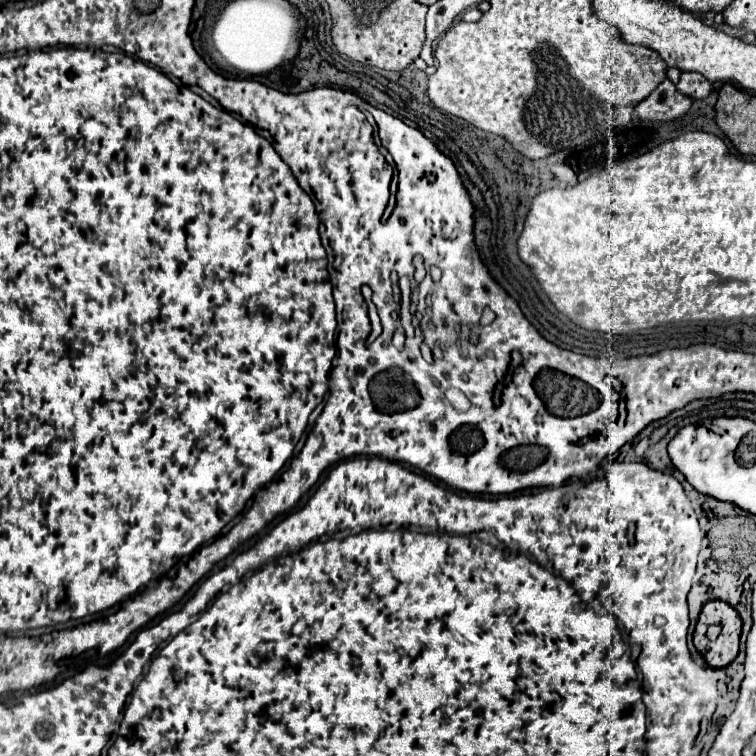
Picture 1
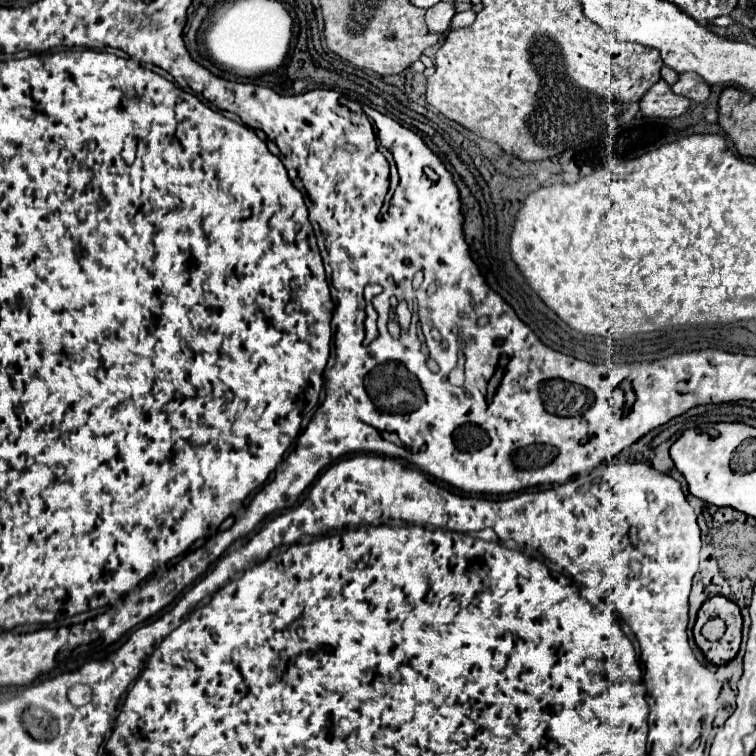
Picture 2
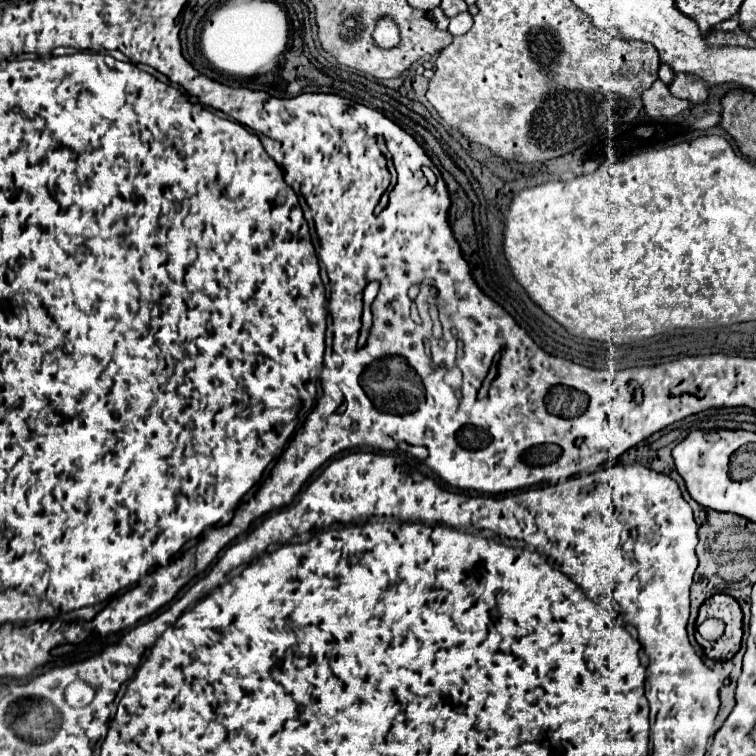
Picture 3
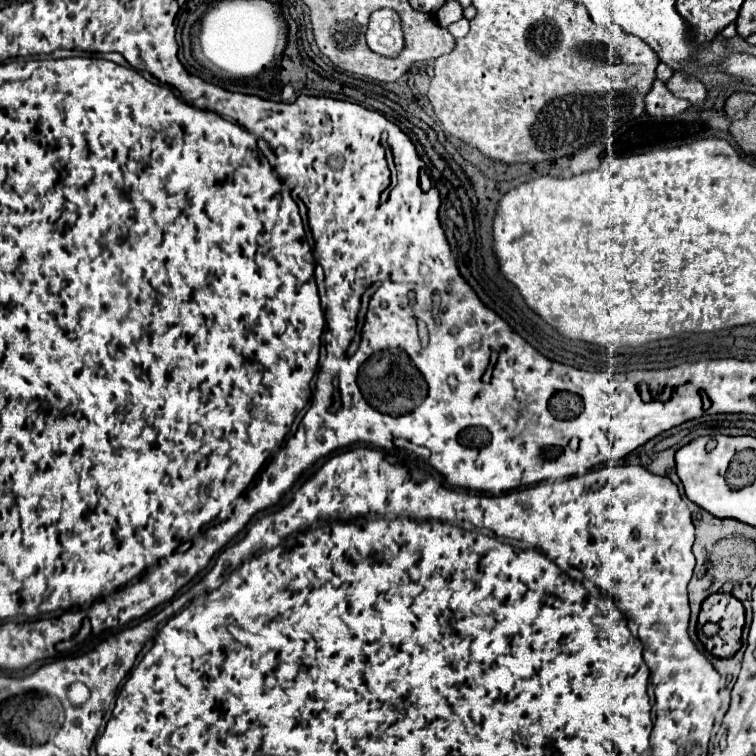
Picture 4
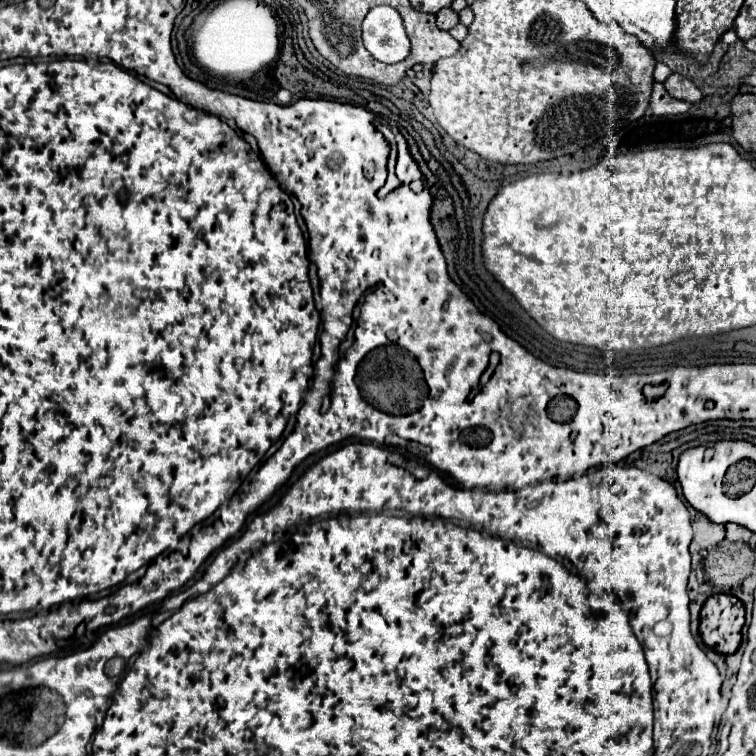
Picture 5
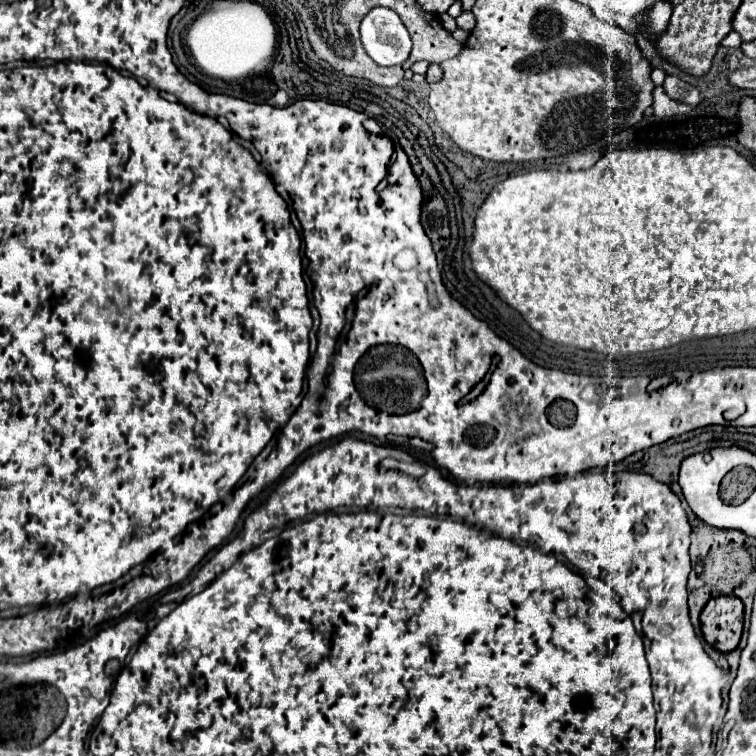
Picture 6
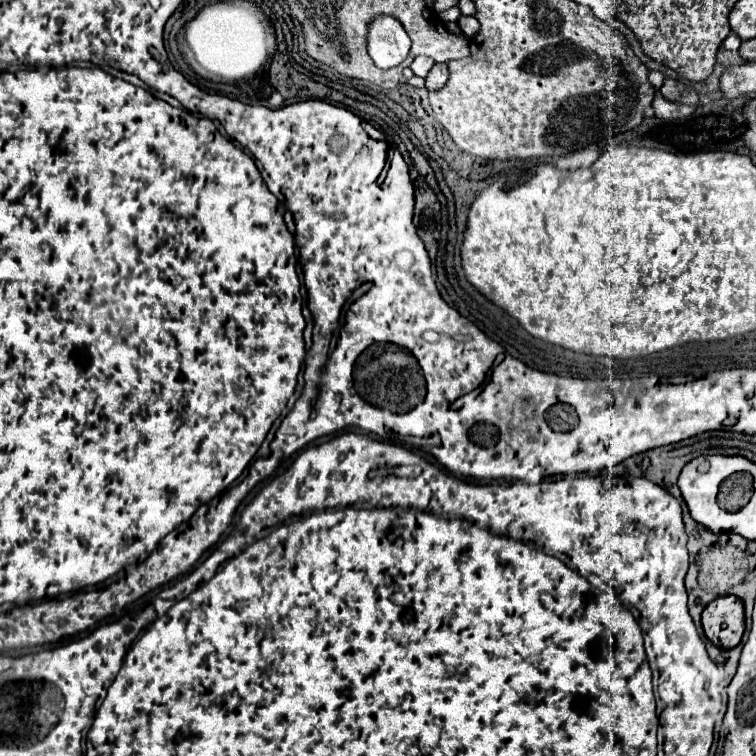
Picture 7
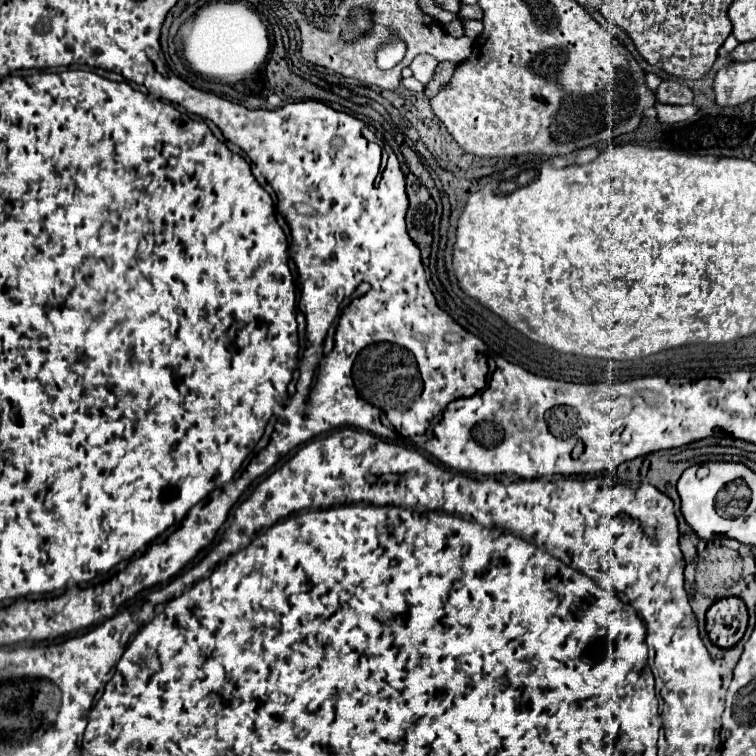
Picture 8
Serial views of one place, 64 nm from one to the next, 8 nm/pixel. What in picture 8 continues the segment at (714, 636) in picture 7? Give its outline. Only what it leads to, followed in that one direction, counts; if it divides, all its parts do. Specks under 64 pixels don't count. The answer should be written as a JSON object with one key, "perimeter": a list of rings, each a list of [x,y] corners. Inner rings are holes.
{"perimeter":[[[727,597],[714,602],[706,612],[706,632],[720,648],[736,646],[744,636],[748,612],[738,597]]]}

